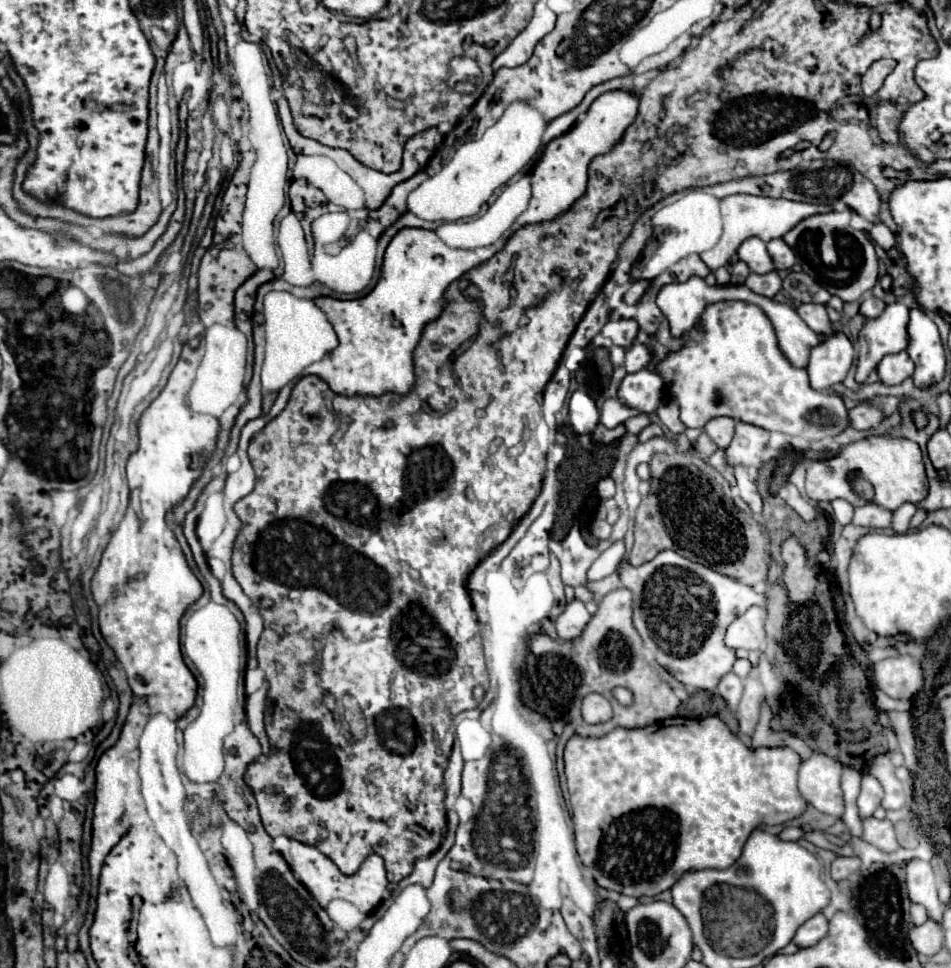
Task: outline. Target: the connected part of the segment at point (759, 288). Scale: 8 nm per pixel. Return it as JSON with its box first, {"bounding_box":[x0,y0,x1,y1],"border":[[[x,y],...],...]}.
{"bounding_box":[746,270,782,298],"border":[[[772,270],[772,272],[766,272],[766,274],[750,274],[748,280],[746,280],[746,286],[756,294],[772,298],[776,292],[780,292],[782,280],[780,280],[778,272]]]}

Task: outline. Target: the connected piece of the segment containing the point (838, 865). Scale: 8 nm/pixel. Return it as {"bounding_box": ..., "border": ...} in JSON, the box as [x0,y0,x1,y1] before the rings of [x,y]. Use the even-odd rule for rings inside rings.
{"bounding_box":[832,856,860,882],"border":[[[838,856],[834,862],[832,862],[832,878],[836,882],[840,880],[846,880],[850,874],[854,874],[856,870],[860,868],[860,860],[856,856],[850,856],[850,858],[844,858],[844,856]]]}

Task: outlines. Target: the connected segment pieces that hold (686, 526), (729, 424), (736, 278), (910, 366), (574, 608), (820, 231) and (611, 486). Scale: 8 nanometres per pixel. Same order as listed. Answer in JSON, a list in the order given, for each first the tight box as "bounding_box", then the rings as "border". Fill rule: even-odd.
[{"bounding_box":[630,454,768,584],"border":[[[656,454],[650,462],[652,468],[652,492],[642,500],[638,512],[636,512],[636,530],[634,530],[634,546],[630,552],[630,564],[640,566],[648,560],[652,560],[662,550],[676,550],[680,556],[686,556],[692,562],[704,564],[706,568],[720,572],[724,576],[730,576],[742,584],[756,584],[766,580],[768,570],[768,536],[758,524],[756,518],[750,514],[742,514],[730,496],[730,486],[722,478],[718,470],[708,466],[700,456],[688,456],[688,454]]]},{"bounding_box":[704,418,734,450],"border":[[[720,418],[720,420],[710,420],[706,426],[704,426],[704,432],[712,438],[712,442],[720,448],[720,450],[726,450],[732,442],[732,436],[734,436],[734,420],[728,420],[728,418]]]},{"bounding_box":[730,260,750,284],"border":[[[738,260],[736,264],[730,266],[730,274],[732,274],[732,280],[730,280],[732,284],[744,284],[746,276],[750,274],[750,270],[748,270],[748,266],[742,260]]]},{"bounding_box":[878,350,914,384],"border":[[[906,350],[898,354],[888,354],[878,364],[878,376],[884,384],[900,384],[902,380],[910,378],[912,372],[914,372],[914,362],[910,360]]]},{"bounding_box":[556,600,590,642],"border":[[[572,600],[556,620],[558,638],[564,642],[578,638],[582,634],[582,630],[586,628],[588,620],[590,620],[590,614],[588,614],[586,606],[580,600]]]},{"bounding_box":[784,212,878,302],"border":[[[830,212],[830,214],[816,214],[808,220],[800,222],[792,228],[784,242],[802,258],[802,268],[810,274],[822,288],[830,294],[840,296],[844,302],[860,300],[878,280],[878,256],[874,252],[874,244],[866,232],[854,230],[850,226],[850,212]]]},{"bounding_box":[598,478,616,502],"border":[[[604,478],[604,480],[598,482],[598,494],[600,494],[602,502],[610,500],[614,496],[614,492],[616,492],[616,484],[614,484],[612,478]]]}]

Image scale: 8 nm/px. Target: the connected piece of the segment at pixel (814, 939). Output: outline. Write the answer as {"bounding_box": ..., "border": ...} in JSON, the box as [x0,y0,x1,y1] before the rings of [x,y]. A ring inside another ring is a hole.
{"bounding_box":[792,914,828,948],"border":[[[816,914],[812,916],[810,920],[806,920],[794,934],[792,942],[798,946],[798,948],[810,948],[814,944],[818,944],[828,932],[828,920],[824,918],[824,914]]]}

